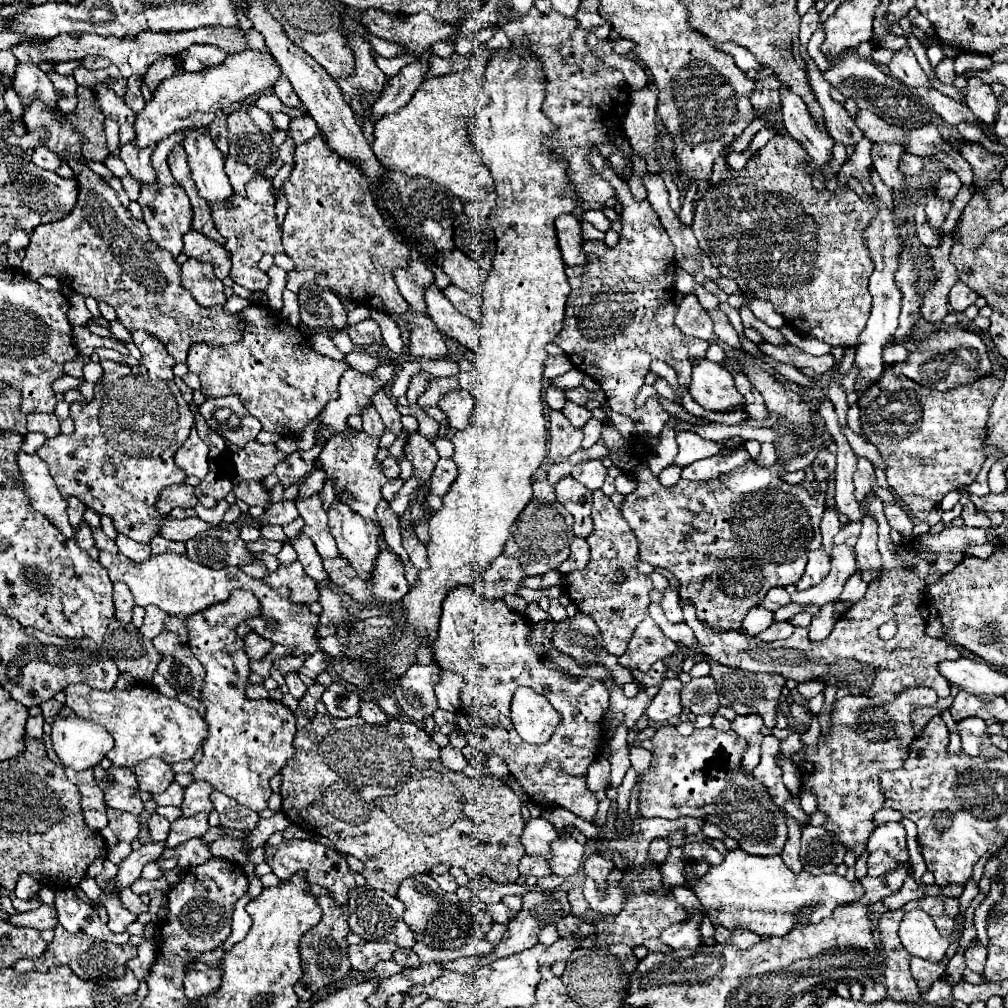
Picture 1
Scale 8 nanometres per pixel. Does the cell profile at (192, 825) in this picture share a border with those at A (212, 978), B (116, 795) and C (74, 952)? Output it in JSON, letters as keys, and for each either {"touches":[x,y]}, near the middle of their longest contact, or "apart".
{"A":"apart","B":"apart","C":"apart"}

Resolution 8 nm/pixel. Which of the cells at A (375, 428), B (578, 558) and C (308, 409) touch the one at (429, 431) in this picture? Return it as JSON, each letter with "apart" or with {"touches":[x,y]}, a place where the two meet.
{"A":"apart","B":"apart","C":"apart"}

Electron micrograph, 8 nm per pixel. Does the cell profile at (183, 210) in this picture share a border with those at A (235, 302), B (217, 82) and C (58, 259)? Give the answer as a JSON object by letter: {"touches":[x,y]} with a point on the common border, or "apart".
{"A":"apart","B":{"touches":[169,135]},"C":{"touches":[155,240]}}

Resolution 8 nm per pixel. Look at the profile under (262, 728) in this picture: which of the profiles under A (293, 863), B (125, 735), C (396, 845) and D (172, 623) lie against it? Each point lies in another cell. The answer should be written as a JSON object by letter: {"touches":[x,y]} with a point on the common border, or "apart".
{"A":"apart","B":{"touches":[208,732]},"C":{"touches":[293,752]},"D":{"touches":[187,631]}}

